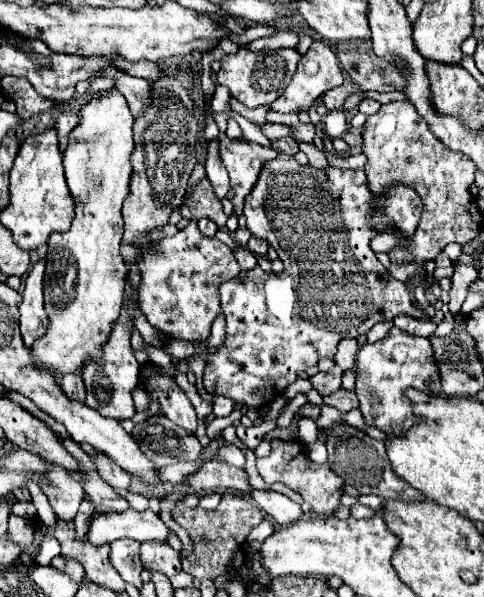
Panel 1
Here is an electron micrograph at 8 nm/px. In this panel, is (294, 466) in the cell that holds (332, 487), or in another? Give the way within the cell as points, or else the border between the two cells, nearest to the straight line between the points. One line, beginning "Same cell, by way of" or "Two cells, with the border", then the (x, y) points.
Same cell, by way of (312, 475)

